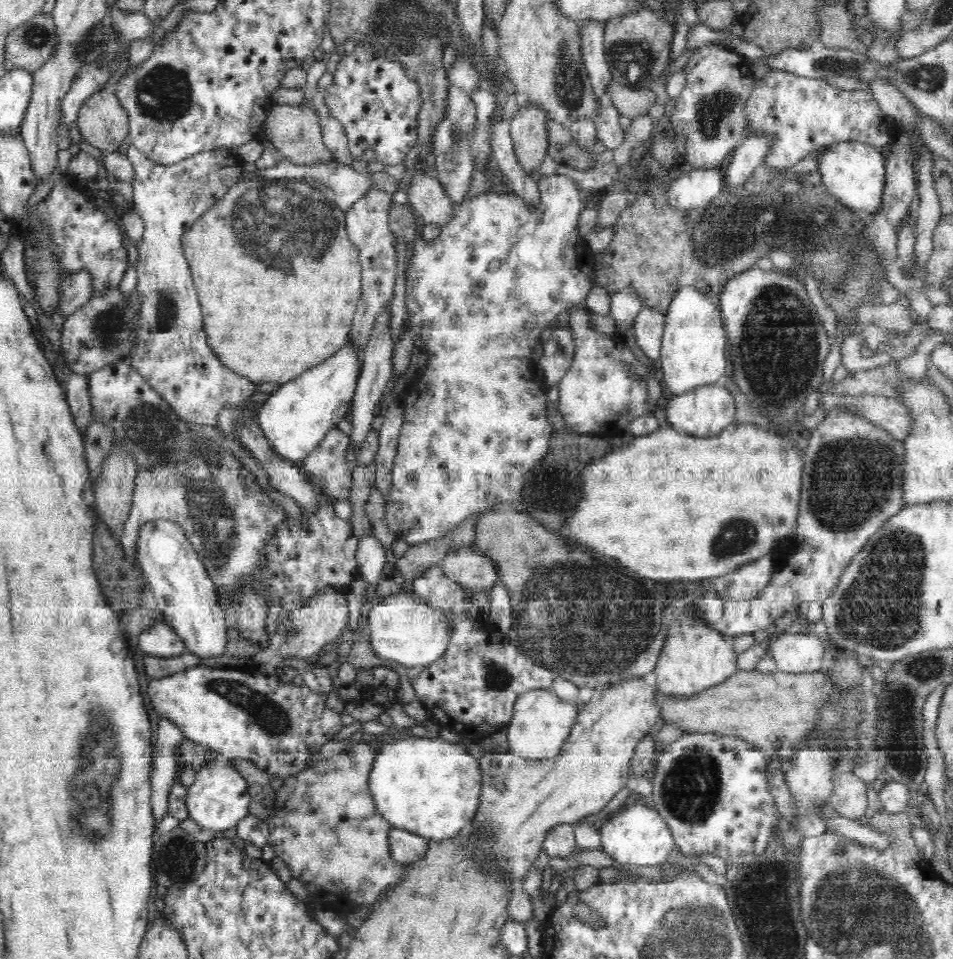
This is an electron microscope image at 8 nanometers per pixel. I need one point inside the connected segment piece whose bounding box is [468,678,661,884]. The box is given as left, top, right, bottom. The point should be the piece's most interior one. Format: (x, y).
(521, 799)

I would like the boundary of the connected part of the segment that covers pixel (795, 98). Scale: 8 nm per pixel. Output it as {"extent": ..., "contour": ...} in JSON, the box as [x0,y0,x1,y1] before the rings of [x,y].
{"extent":[738,70,898,171],"contour":[[[771,70],[761,79],[756,80],[754,91],[746,102],[745,114],[746,119],[750,122],[750,132],[738,144],[742,144],[754,133],[764,133],[768,137],[774,137],[770,154],[762,162],[772,169],[778,169],[778,171],[792,167],[799,160],[806,158],[807,154],[816,153],[820,148],[836,141],[862,141],[885,151],[889,142],[892,142],[892,136],[898,134],[898,125],[894,122],[894,117],[882,112],[870,91],[863,89],[848,92],[848,90],[840,90],[840,88],[830,86],[826,79],[806,78],[792,74],[792,72],[784,72],[784,70]]]}

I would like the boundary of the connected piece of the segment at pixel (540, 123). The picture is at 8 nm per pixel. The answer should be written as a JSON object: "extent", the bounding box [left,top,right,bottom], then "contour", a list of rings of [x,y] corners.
{"extent":[509,102,550,174],"contour":[[[521,102],[519,109],[509,122],[514,153],[518,157],[518,163],[528,173],[534,174],[547,154],[546,124],[550,121],[548,113],[542,107]]]}

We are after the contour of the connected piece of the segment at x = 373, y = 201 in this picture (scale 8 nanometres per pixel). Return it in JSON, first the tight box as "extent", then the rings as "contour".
{"extent":[346,189,396,352],"contour":[[[372,189],[359,198],[346,211],[346,232],[356,245],[361,264],[361,297],[354,314],[349,340],[353,340],[358,352],[364,352],[374,328],[376,315],[386,307],[394,294],[396,280],[396,237],[389,227],[388,212],[392,202],[392,193]]]}

